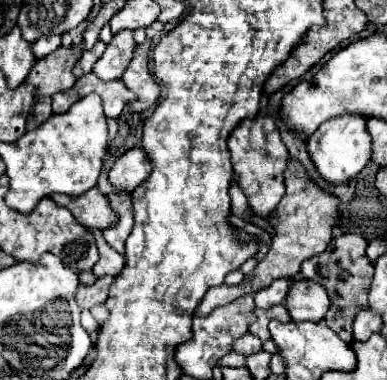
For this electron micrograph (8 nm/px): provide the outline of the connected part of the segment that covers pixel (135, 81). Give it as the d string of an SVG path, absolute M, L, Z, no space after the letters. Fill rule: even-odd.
M150 42L136 46L134 58L124 72L122 82L138 97L129 104L133 112L141 113L156 105L160 98L160 84L154 80L150 70Z

